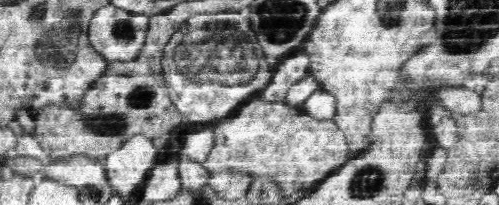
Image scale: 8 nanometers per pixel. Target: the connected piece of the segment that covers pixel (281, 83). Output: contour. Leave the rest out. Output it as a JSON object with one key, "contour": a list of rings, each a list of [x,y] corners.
{"contour":[[[306,51],[294,53],[290,57],[286,57],[282,63],[276,65],[274,69],[274,83],[276,83],[276,95],[284,97],[286,91],[290,89],[290,85],[300,80],[300,77],[310,73],[310,57]]]}

